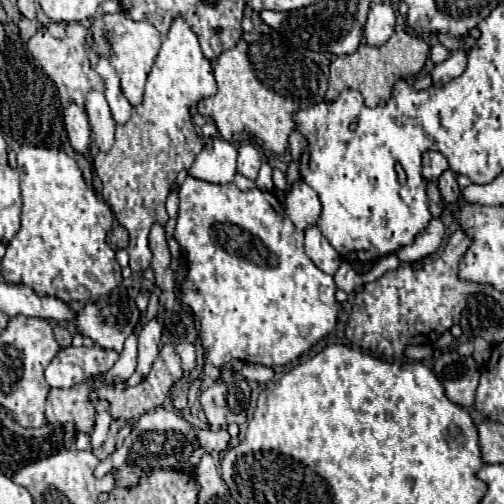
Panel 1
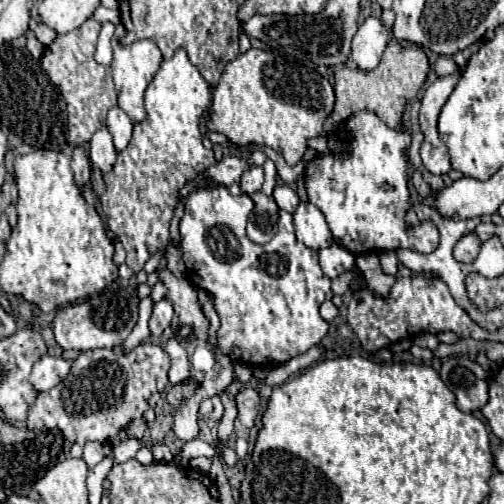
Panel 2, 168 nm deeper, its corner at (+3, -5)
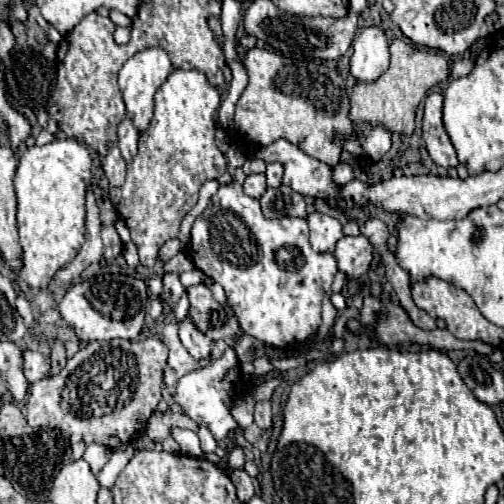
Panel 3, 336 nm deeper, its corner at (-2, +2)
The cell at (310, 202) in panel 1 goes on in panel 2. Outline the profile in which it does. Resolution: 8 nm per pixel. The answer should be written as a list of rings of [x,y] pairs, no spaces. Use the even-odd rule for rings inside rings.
[[[301,201],[297,205],[297,209],[293,211],[293,225],[297,239],[315,251],[321,247],[329,247],[333,243],[323,213],[309,201]]]

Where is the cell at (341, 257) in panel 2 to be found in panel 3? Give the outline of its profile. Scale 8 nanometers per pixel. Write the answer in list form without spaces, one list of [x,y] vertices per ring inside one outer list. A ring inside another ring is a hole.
[[[360,234],[360,236],[344,236],[338,240],[334,258],[338,262],[338,270],[344,272],[348,278],[360,278],[370,270],[374,246],[370,240]]]

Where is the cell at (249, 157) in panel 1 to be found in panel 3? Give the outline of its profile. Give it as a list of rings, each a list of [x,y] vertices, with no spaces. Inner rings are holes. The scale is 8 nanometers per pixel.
[[[250,174],[250,176],[246,176],[244,192],[258,200],[262,196],[262,192],[266,192],[266,176],[264,174]]]

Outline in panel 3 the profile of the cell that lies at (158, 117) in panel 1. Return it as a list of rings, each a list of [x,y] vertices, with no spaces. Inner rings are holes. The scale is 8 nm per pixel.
[[[174,70],[168,80],[156,92],[156,108],[152,124],[146,132],[142,132],[138,140],[138,154],[128,164],[126,182],[122,188],[110,190],[110,200],[126,226],[130,228],[130,236],[138,246],[140,264],[154,266],[158,262],[158,250],[166,240],[178,236],[178,228],[182,218],[190,212],[190,208],[198,202],[198,190],[206,180],[214,180],[226,172],[226,158],[214,144],[214,114],[220,106],[220,96],[214,86],[208,84],[206,76],[200,70]]]

